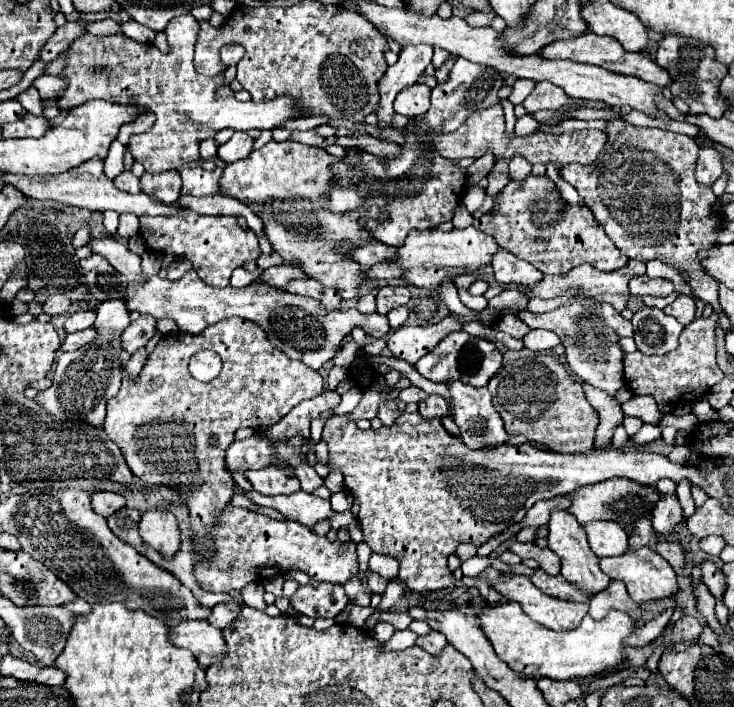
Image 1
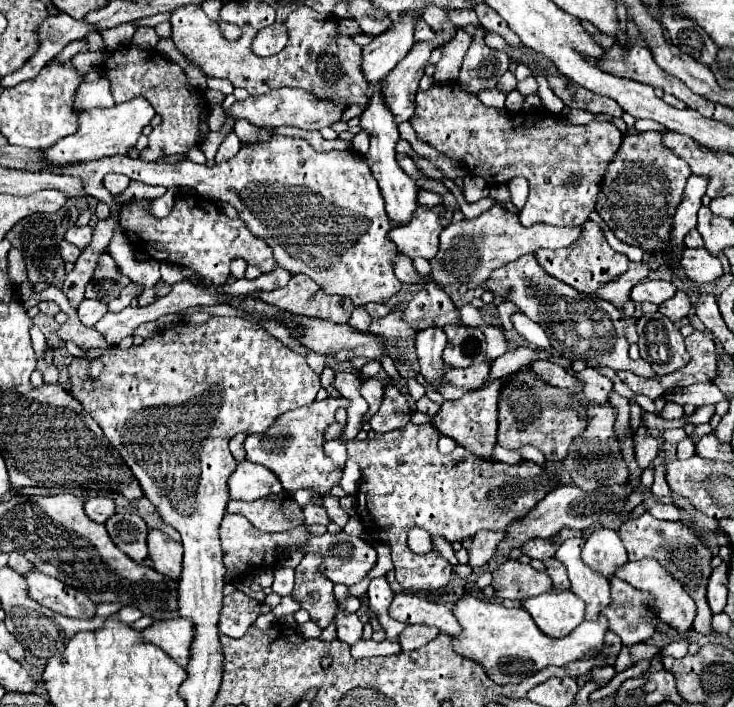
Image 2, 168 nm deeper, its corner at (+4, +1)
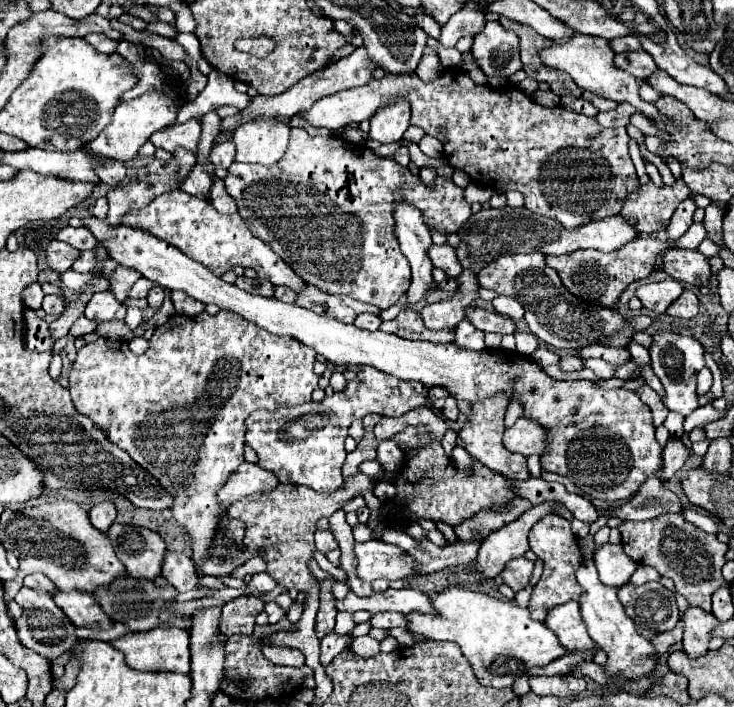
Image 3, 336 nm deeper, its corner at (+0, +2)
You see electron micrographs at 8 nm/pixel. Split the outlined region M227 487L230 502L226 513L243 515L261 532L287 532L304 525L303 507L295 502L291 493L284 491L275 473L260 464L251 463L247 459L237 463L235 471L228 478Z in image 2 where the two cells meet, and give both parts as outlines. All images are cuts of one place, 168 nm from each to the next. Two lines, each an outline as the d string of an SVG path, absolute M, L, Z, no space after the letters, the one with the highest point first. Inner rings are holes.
M247 459L237 463L235 471L228 478L227 487L230 499L242 502L254 502L284 491L274 472Z
M287 491L254 502L230 499L226 513L243 515L257 530L267 533L287 532L304 525L303 507Z

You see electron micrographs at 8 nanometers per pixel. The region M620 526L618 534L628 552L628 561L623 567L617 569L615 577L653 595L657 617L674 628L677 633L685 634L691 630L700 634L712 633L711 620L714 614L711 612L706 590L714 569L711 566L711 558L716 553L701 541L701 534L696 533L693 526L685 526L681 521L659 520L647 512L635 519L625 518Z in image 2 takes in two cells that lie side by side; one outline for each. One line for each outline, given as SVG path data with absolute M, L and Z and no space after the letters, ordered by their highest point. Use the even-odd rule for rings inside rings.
M647 512L635 519L625 518L620 526L618 534L628 552L628 561L639 561L645 558L658 560L668 575L680 582L683 590L687 591L696 604L696 615L692 624L693 631L700 634L712 633L711 620L714 614L711 612L706 590L714 569L711 566L711 558L716 553L701 541L701 534L696 533L693 526L685 526L681 521L659 520Z
M645 558L639 561L627 561L623 567L617 569L615 577L631 584L634 588L647 591L653 595L657 617L674 628L677 633L685 634L685 632L693 631L692 624L696 615L696 604L693 598L687 594L687 591L683 590L680 582L673 576L668 575L668 572L662 564L659 564L658 560Z

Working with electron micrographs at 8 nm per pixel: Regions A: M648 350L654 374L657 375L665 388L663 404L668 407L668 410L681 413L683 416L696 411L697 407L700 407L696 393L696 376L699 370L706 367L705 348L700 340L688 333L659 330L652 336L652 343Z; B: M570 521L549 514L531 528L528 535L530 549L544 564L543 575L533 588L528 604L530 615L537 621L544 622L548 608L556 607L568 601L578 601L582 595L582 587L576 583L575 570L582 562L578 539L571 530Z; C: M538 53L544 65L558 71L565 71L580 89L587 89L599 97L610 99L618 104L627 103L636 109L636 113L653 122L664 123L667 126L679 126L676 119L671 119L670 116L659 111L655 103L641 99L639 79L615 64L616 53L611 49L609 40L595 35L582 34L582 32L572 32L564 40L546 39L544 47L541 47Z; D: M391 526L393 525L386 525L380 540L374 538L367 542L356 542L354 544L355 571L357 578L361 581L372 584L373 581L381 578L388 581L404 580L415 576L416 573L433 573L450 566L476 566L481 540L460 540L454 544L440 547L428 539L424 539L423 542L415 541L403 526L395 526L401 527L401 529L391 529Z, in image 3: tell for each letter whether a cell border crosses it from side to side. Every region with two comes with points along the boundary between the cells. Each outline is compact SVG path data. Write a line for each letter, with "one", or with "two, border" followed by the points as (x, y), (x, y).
A: one
B: one
C: one
D: two, border (379, 540), (398, 546), (415, 563), (414, 569), (417, 572)

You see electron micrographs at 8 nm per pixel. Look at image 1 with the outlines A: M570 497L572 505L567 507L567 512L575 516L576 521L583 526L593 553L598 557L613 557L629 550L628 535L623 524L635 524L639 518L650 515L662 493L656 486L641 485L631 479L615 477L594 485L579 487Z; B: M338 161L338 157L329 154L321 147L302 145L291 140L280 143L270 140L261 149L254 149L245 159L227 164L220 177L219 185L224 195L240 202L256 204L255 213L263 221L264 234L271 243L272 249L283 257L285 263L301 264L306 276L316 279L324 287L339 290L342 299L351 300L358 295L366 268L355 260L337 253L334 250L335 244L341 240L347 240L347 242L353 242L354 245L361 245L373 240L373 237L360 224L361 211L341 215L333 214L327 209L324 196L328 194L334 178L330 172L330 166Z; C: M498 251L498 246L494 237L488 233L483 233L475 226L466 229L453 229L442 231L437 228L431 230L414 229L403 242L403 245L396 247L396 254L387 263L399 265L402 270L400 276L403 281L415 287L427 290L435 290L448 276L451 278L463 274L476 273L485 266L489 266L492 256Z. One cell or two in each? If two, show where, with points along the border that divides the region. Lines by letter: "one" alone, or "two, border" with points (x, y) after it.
A: two, border (582, 525), (596, 519), (615, 520), (622, 525)
B: one
C: one

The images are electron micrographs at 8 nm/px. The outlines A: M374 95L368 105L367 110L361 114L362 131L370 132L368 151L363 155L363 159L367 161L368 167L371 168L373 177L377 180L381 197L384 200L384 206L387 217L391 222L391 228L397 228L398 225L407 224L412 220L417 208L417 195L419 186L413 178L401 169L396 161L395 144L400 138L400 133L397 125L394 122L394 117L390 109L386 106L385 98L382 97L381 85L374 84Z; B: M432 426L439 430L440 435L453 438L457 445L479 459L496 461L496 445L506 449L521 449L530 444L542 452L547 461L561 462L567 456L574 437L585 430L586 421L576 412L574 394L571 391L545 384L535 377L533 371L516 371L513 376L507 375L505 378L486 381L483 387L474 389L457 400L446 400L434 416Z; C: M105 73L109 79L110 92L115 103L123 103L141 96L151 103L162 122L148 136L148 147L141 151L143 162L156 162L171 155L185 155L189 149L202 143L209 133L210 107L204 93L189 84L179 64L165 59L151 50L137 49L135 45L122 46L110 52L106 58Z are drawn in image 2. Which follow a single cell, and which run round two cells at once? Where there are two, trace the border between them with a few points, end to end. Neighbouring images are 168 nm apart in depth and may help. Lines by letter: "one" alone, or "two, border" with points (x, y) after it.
A: one
B: two, border (513, 376), (504, 384), (500, 391), (497, 409), (496, 444)
C: one

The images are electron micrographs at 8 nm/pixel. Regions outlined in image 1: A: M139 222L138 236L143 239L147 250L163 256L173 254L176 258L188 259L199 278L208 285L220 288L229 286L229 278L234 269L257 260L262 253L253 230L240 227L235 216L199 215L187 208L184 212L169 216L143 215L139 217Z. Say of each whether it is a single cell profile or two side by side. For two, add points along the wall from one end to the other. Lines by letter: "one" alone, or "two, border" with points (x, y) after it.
A: one

